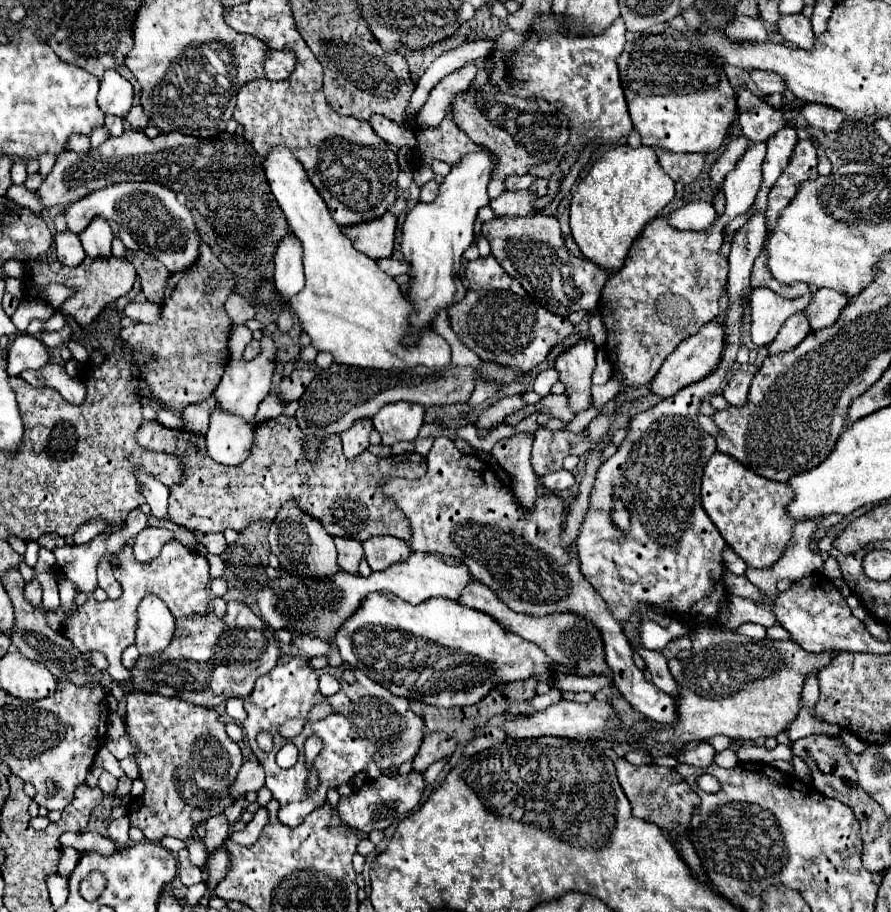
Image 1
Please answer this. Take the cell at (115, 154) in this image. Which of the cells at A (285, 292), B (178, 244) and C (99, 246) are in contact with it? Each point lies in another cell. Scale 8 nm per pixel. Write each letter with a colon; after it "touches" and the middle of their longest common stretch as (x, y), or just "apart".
A: touches (279, 243)
B: touches (122, 182)
C: apart

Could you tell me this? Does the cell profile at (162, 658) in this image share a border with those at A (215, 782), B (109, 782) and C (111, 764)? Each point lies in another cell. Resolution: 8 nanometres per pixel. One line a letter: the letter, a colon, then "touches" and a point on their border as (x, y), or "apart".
A: touches (176, 697)
B: apart
C: apart

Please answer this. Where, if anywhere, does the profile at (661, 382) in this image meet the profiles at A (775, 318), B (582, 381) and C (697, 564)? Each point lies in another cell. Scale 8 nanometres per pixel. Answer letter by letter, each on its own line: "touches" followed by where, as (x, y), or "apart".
A: apart
B: apart
C: touches (706, 374)

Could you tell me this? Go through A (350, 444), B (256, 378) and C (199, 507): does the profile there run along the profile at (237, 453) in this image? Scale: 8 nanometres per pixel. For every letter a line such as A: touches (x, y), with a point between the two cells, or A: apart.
A: apart
B: touches (235, 413)
C: touches (228, 464)

